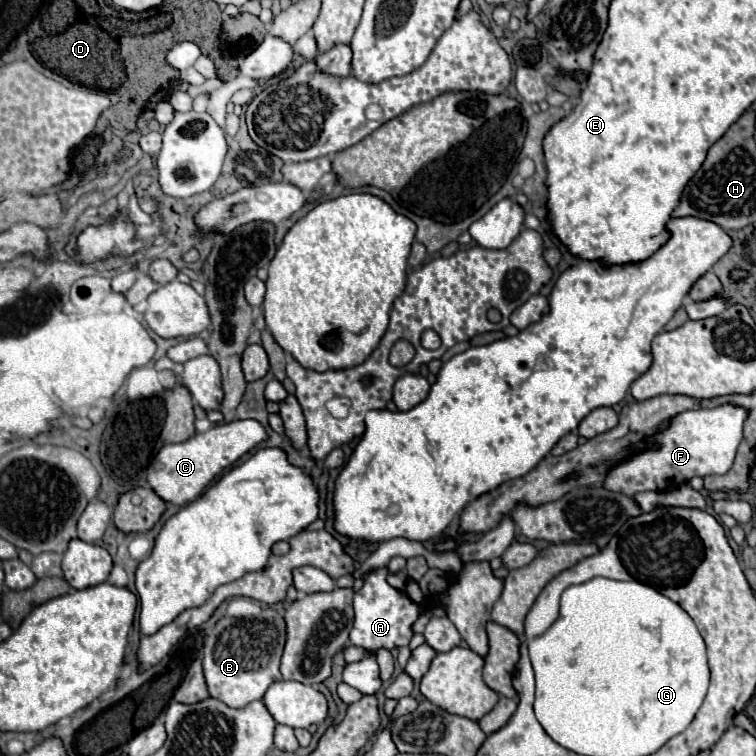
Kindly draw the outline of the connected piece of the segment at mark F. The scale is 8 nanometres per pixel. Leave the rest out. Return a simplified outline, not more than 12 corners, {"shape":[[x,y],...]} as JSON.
{"shape":[[746,411],[680,413],[672,429],[612,469],[604,485],[632,497],[724,475]]}

